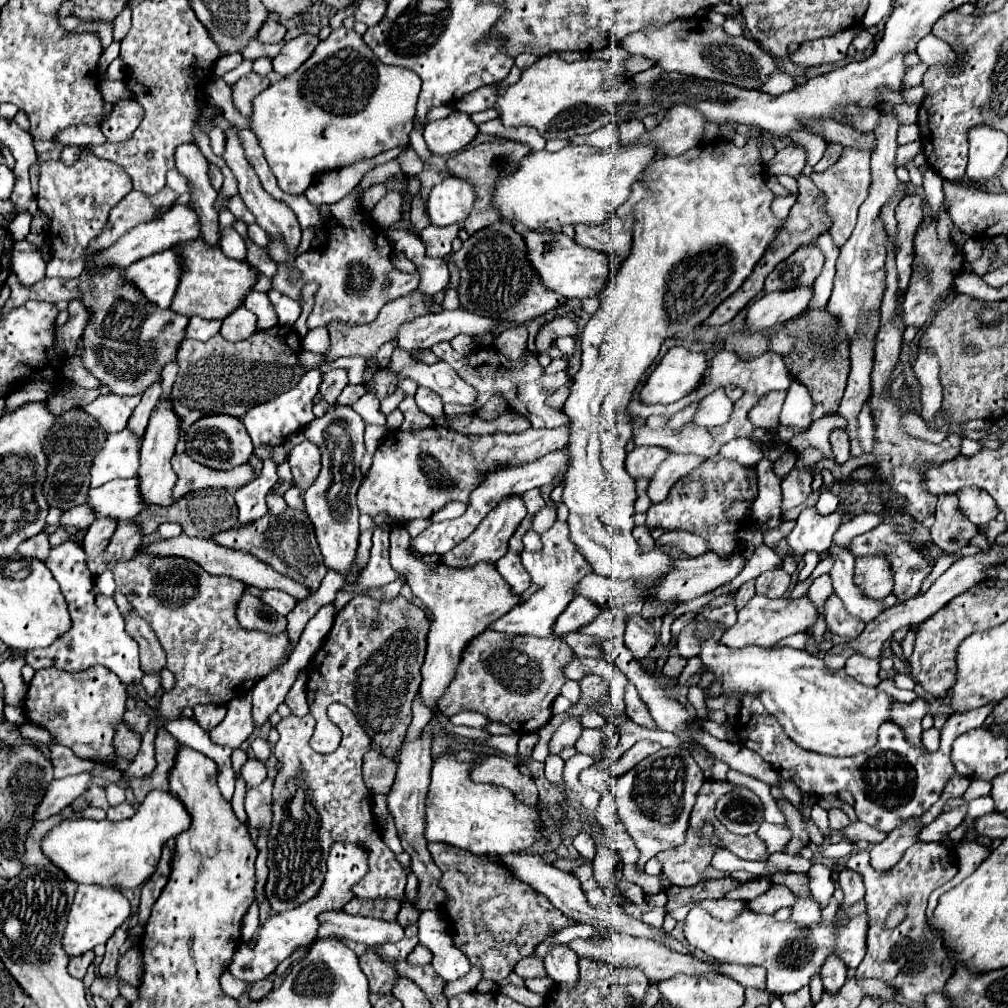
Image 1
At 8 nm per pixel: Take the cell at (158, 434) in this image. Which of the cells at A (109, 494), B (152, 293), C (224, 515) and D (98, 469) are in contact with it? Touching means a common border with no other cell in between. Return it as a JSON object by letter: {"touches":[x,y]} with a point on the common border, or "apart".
{"A":{"touches":[139,492]},"B":"apart","C":{"touches":[160,505]},"D":{"touches":[139,458]}}

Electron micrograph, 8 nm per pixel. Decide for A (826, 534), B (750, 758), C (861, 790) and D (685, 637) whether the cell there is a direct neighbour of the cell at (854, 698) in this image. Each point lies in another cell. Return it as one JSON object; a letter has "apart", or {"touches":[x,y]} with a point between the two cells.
{"A":"apart","B":"apart","C":{"touches":[800,745]},"D":{"touches":[699,642]}}

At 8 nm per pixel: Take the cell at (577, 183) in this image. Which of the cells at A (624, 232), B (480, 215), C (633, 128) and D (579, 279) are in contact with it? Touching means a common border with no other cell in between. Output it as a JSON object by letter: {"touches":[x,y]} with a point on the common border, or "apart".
{"A":{"touches":[613,210]},"B":{"touches":[496,182]},"C":{"touches":[625,145]},"D":{"touches":[545,230]}}

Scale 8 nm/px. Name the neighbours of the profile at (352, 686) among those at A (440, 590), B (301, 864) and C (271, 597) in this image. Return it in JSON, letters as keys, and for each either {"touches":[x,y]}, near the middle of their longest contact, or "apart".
{"A":{"touches":[424,655]},"B":{"touches":[356,717]},"C":"apart"}

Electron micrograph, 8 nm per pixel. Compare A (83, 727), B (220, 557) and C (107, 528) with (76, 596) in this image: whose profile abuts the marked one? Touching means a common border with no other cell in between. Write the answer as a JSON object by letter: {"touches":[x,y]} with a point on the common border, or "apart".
{"A":{"touches":[85,669]},"B":"apart","C":{"touches":[83,551]}}

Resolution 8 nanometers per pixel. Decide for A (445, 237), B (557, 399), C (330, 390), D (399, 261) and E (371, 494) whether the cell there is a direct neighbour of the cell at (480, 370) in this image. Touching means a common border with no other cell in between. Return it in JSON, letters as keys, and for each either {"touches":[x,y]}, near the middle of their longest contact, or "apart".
{"A":"apart","B":{"touches":[549,395]},"C":"apart","D":"apart","E":{"touches":[549,428]}}

